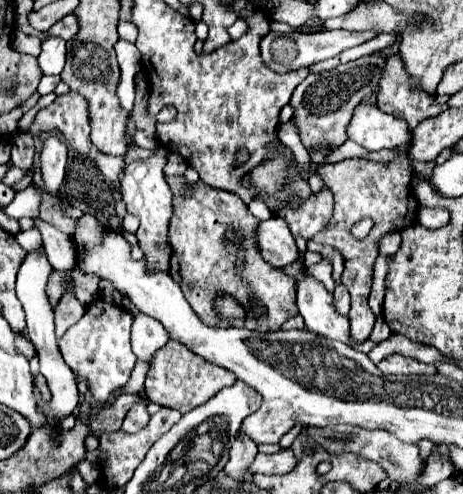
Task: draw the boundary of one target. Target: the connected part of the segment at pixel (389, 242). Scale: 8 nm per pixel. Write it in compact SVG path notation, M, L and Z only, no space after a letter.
M390 232L379 242L379 255L393 255L401 246L400 232Z

